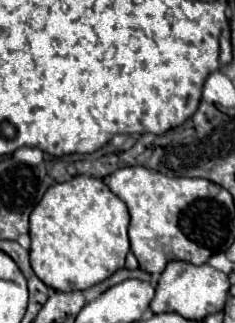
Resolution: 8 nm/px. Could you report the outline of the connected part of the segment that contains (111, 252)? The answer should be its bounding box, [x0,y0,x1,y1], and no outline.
[29,175,129,291]

